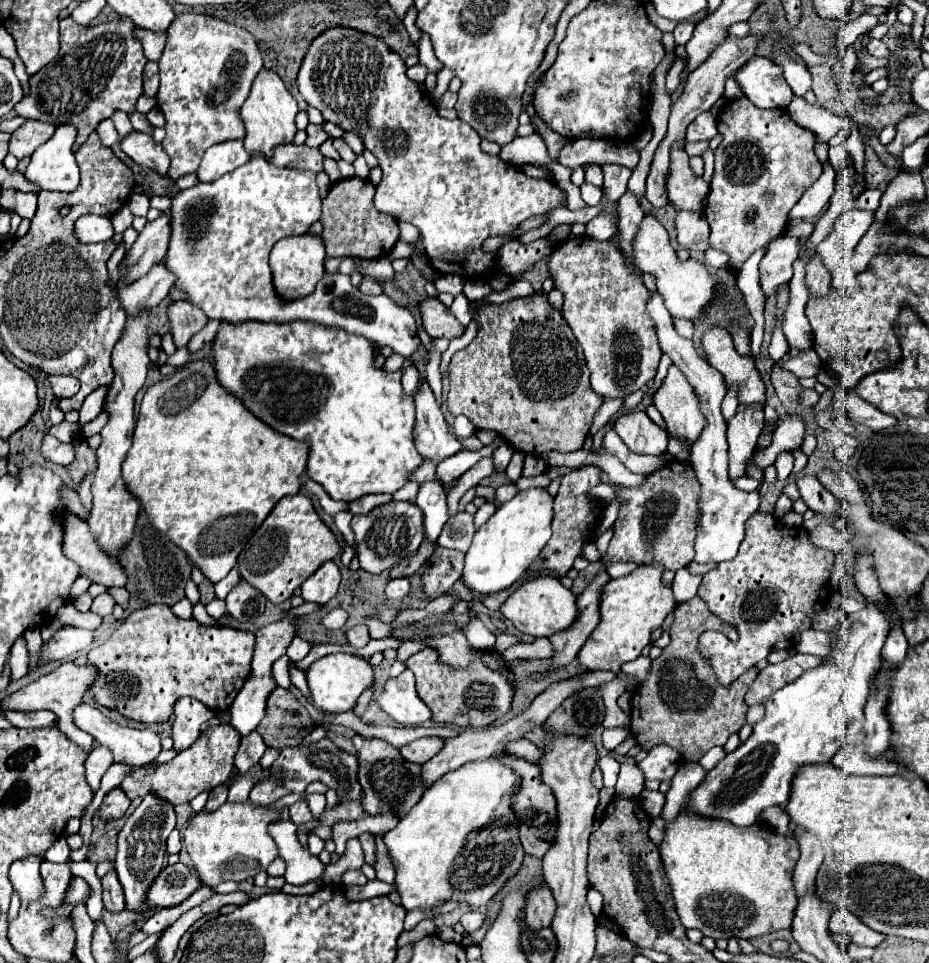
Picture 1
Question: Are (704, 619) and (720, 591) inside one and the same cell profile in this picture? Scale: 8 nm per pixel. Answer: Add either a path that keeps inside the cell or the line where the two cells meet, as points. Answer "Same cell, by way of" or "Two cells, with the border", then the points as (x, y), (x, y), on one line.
Two cells, with the border (698, 595), (707, 603), (709, 610), (716, 617), (728, 622), (737, 629), (739, 638)

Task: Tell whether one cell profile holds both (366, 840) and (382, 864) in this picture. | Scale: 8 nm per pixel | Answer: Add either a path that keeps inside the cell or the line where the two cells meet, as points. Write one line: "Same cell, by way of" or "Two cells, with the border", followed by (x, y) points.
Two cells, with the border (373, 866), (375, 864), (377, 850), (374, 837)

